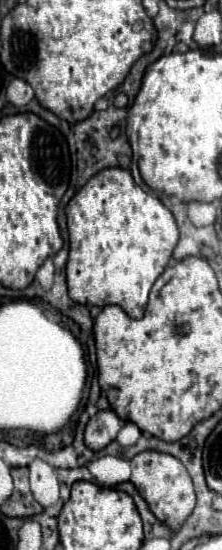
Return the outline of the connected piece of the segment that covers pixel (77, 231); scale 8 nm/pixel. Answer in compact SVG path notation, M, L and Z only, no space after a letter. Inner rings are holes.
M107 167L93 175L67 205L69 297L81 305L119 305L129 317L141 319L149 289L167 267L179 241L173 213L153 195L135 185L131 173Z

